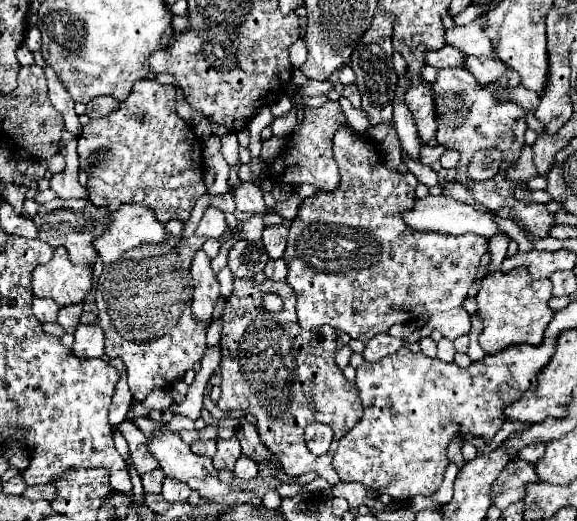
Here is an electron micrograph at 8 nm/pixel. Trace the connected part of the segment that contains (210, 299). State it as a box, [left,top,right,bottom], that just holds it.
[191,251,219,327]

